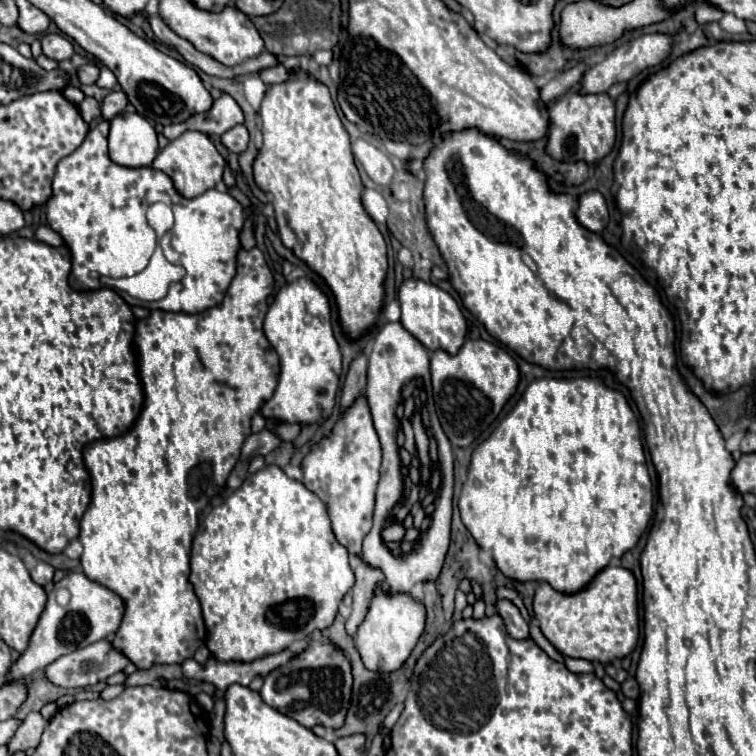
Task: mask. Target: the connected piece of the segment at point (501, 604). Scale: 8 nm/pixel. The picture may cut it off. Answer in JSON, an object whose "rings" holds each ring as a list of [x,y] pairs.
{"rings":[[[497,601],[497,607],[499,607],[499,615],[505,621],[507,633],[513,639],[529,639],[529,627],[527,621],[521,617],[519,609],[511,601]]]}

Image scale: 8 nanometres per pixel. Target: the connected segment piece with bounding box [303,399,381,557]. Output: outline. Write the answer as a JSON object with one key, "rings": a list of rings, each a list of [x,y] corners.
{"rings":[[[357,399],[337,421],[333,437],[315,445],[303,459],[303,485],[325,503],[333,533],[337,541],[349,551],[349,557],[359,557],[361,541],[371,529],[379,467],[381,445],[373,429],[371,413],[365,399]]]}

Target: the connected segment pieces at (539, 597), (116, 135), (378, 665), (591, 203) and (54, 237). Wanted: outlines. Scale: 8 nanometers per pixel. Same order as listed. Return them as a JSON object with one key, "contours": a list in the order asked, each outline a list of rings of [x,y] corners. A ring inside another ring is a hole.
{"contours":[[[[605,567],[587,589],[575,595],[563,595],[547,583],[539,583],[533,611],[543,635],[563,657],[609,663],[611,659],[627,657],[639,639],[637,581],[623,567]]],[[[121,113],[111,119],[109,157],[123,167],[149,167],[159,143],[153,125],[139,113]]],[[[381,589],[371,605],[365,621],[355,633],[355,647],[369,671],[397,671],[413,651],[419,635],[425,627],[425,607],[419,601],[413,601],[409,595],[387,597]]],[[[599,191],[583,193],[579,197],[577,219],[583,227],[587,227],[593,233],[601,233],[605,229],[605,225],[609,223],[609,211],[607,211],[605,199]]],[[[45,225],[37,229],[35,237],[37,237],[39,241],[43,241],[43,243],[49,243],[51,247],[61,247],[61,245],[63,245],[61,235],[57,235],[57,233],[55,233],[51,227],[45,227]]]]}

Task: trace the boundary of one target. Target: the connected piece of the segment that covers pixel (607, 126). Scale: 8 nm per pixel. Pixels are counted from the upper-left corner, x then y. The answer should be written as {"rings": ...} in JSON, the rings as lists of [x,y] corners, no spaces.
{"rings":[[[569,89],[555,105],[549,107],[549,133],[545,151],[555,161],[575,163],[585,161],[589,165],[599,163],[611,153],[615,145],[615,105],[607,93],[579,95],[577,89]]]}

